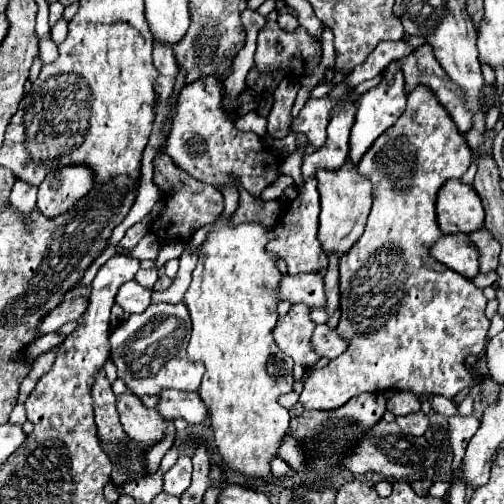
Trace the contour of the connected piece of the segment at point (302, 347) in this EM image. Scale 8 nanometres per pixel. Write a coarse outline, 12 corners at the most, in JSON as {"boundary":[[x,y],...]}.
{"boundary":[[296,303],[274,329],[276,345],[302,367],[320,355],[310,307]]}

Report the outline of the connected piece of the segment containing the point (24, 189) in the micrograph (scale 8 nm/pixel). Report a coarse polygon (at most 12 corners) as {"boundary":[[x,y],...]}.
{"boundary":[[16,179],[10,205],[26,215],[36,207],[38,187]]}

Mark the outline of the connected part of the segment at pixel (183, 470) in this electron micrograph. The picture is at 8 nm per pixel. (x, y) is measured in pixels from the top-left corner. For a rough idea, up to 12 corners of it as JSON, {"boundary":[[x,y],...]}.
{"boundary":[[180,455],[164,473],[164,493],[182,495],[190,487],[192,461]]}

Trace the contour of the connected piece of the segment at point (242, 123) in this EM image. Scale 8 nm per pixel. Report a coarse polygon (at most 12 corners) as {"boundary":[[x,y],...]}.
{"boundary":[[256,111],[239,117],[234,125],[238,130],[266,135],[267,119]]}

